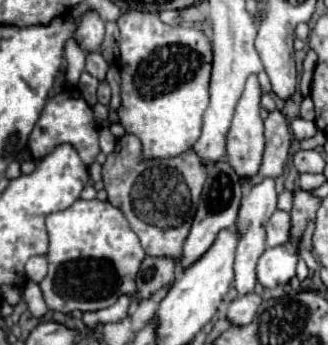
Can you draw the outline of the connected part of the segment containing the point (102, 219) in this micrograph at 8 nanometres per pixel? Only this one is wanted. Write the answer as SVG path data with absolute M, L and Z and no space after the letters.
M76 200L70 208L50 214L46 228L50 236L48 276L40 282L40 288L50 310L68 314L70 298L84 302L84 310L100 310L116 304L120 296L130 298L128 314L138 308L136 274L146 254L118 208L100 200Z

